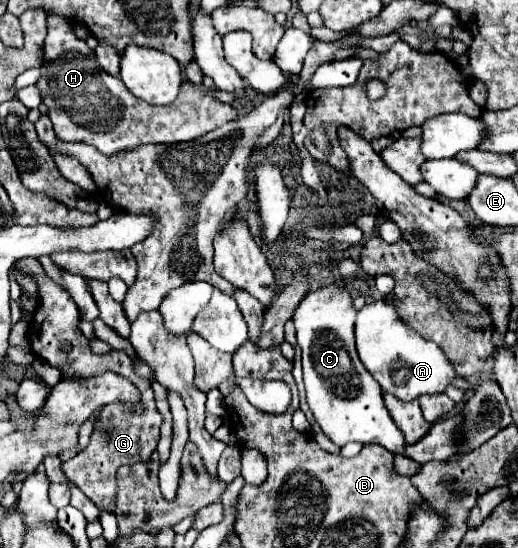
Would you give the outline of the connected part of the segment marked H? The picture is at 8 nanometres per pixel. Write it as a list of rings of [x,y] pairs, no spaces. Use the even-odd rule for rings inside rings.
[[[47,16],[47,24],[49,34],[43,46],[45,56],[41,64],[41,78],[35,86],[41,92],[45,106],[57,106],[49,108],[47,114],[59,140],[83,142],[107,156],[113,156],[149,142],[189,142],[237,116],[237,110],[231,104],[223,104],[211,94],[189,88],[187,82],[183,82],[181,92],[171,106],[147,106],[147,102],[139,102],[139,98],[127,90],[121,78],[113,78],[101,70],[95,62],[93,50],[89,50],[89,46],[71,32],[71,22]]]

